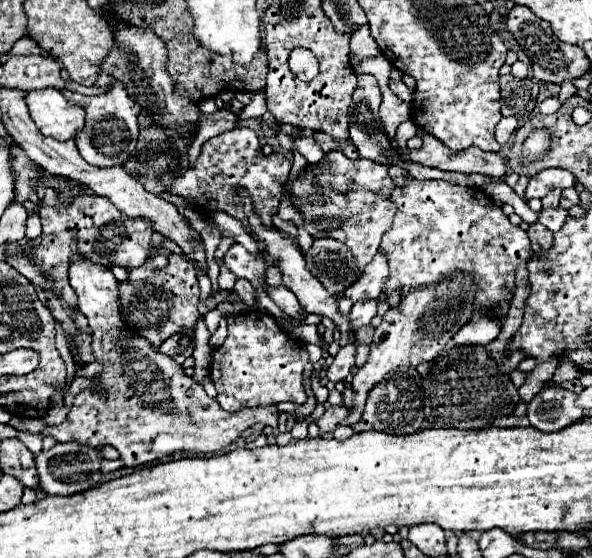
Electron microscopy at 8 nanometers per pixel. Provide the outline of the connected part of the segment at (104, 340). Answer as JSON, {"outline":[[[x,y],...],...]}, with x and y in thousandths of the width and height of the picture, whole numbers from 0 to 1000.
{"outline":[[[123,459],[123,470],[117,477],[117,505],[133,530],[137,563],[150,573],[154,606],[157,606],[154,627],[160,649],[174,652],[174,663],[157,677],[164,688],[160,699],[144,695],[127,710],[110,756],[79,767],[79,774],[96,792],[130,792],[133,799],[157,799],[157,803],[188,796],[201,806],[204,814],[201,824],[208,824],[211,839],[235,842],[255,824],[289,817],[299,810],[333,810],[333,814],[367,810],[387,799],[390,792],[397,792],[407,781],[407,774],[414,774],[431,760],[454,767],[471,763],[468,724],[461,724],[458,731],[407,731],[404,738],[383,738],[370,731],[370,720],[363,713],[353,713],[346,706],[336,685],[329,685],[323,674],[313,670],[309,656],[296,652],[296,645],[275,638],[275,631],[269,631],[265,624],[255,624],[252,609],[242,609],[242,602],[218,591],[201,552],[201,505],[194,502],[191,487],[181,477],[164,477],[140,466],[137,459]]]}

